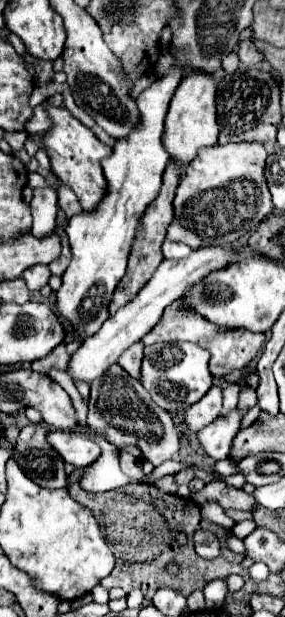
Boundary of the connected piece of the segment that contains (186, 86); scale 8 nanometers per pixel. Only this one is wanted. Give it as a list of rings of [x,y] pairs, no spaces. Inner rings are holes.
[[[190,73],[190,77],[186,77],[186,81],[182,81],[182,85],[178,87],[178,93],[174,93],[174,101],[170,103],[164,123],[162,145],[170,153],[170,159],[178,161],[182,167],[188,167],[188,163],[196,157],[198,149],[218,143],[214,89],[216,89],[216,81],[212,77]]]

